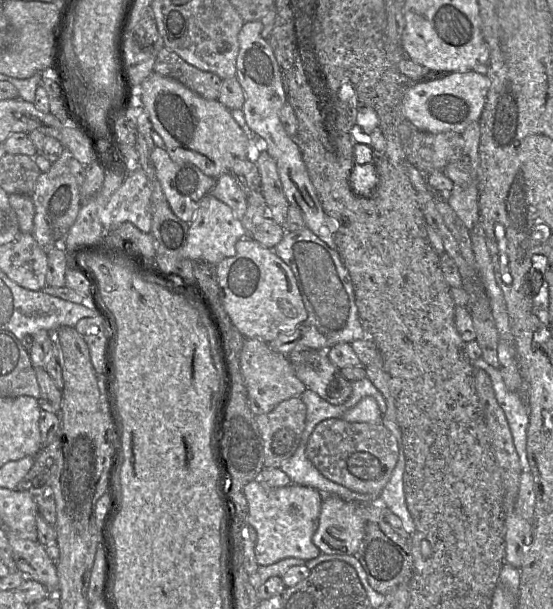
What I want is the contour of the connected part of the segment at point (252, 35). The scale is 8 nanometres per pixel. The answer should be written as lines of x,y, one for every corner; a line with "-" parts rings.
260,21
246,22
239,35
239,53
236,59
236,79
245,93
242,108
247,125
254,134
265,140
266,152
275,160
283,192
290,205
298,207
306,224
317,237
334,249
333,234
336,223
327,216
316,190
310,180
298,145
285,132
279,113
287,103
287,96
282,82
282,74
273,50
261,36
263,24

